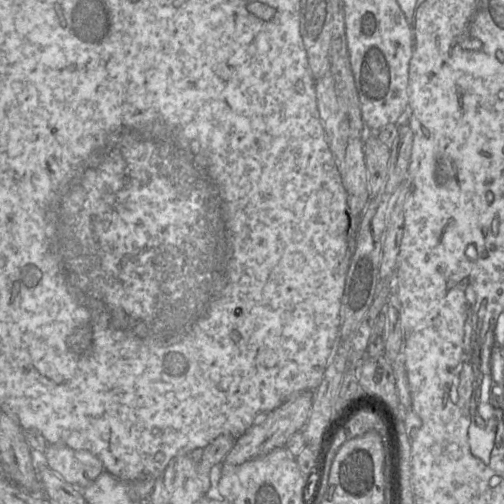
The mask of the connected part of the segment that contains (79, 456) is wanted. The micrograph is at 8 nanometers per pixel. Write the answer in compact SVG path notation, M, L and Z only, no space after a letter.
M48 443L43 454L47 466L77 488L87 487L104 470L100 460L89 451L74 450L63 443Z

